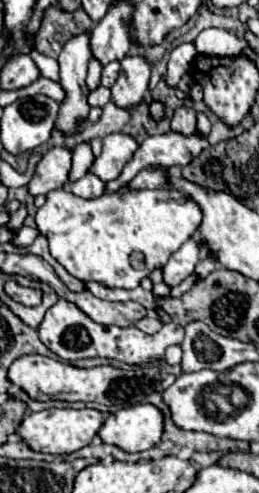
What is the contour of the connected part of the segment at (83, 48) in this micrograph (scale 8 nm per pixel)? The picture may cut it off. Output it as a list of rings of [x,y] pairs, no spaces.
[[[90,32],[76,34],[70,38],[58,56],[60,64],[60,84],[66,90],[66,100],[60,104],[56,128],[64,134],[76,132],[76,120],[88,116],[88,86],[86,86],[86,68],[92,58],[90,50]]]

